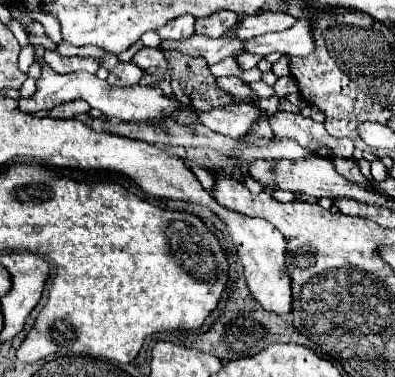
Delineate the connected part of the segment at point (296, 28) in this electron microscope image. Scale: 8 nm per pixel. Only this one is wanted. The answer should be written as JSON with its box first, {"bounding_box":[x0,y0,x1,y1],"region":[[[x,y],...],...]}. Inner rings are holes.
{"bounding_box":[245,19,313,57],"region":[[[297,19],[293,27],[281,33],[265,33],[257,39],[245,41],[245,51],[267,57],[277,51],[281,55],[309,55],[313,53],[313,35],[311,35],[311,19]]]}

